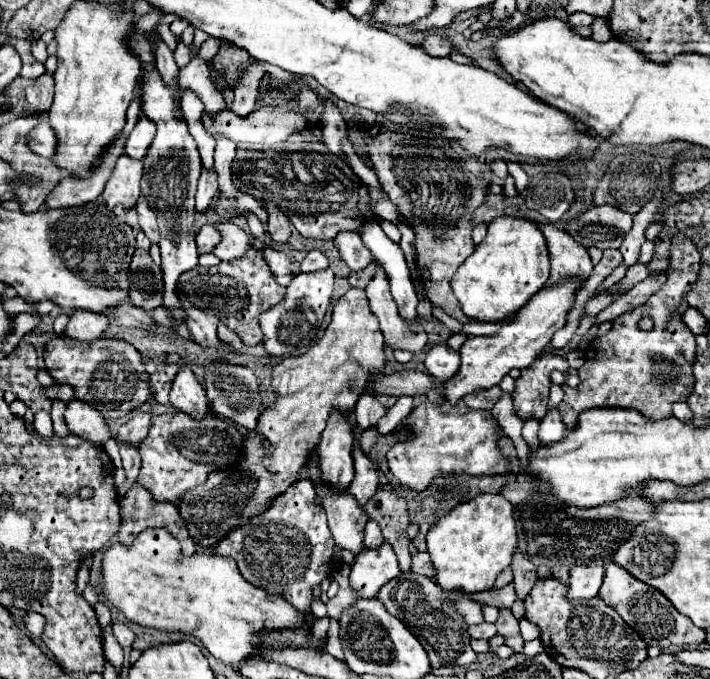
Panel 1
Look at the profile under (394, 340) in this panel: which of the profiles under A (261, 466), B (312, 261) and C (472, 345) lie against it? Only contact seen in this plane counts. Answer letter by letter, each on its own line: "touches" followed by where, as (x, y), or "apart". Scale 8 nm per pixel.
A: touches (375, 316)
B: apart
C: apart

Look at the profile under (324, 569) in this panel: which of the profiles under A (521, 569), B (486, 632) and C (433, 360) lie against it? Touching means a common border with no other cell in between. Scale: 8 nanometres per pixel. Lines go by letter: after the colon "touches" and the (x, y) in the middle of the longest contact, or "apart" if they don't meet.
A: apart
B: apart
C: apart

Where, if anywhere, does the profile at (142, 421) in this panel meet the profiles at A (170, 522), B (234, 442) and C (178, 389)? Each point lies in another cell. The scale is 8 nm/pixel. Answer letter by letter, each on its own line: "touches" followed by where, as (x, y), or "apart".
A: apart
B: touches (149, 430)
C: apart

